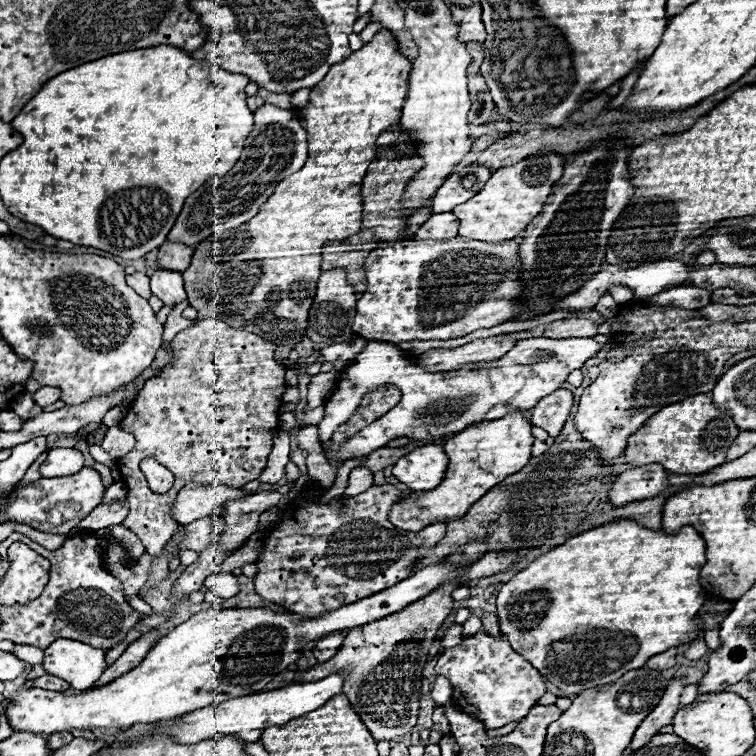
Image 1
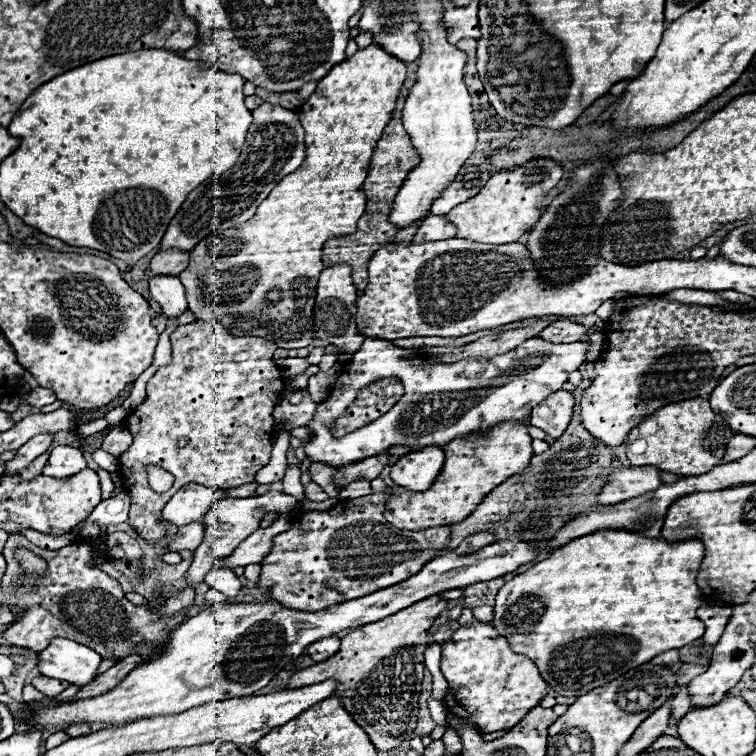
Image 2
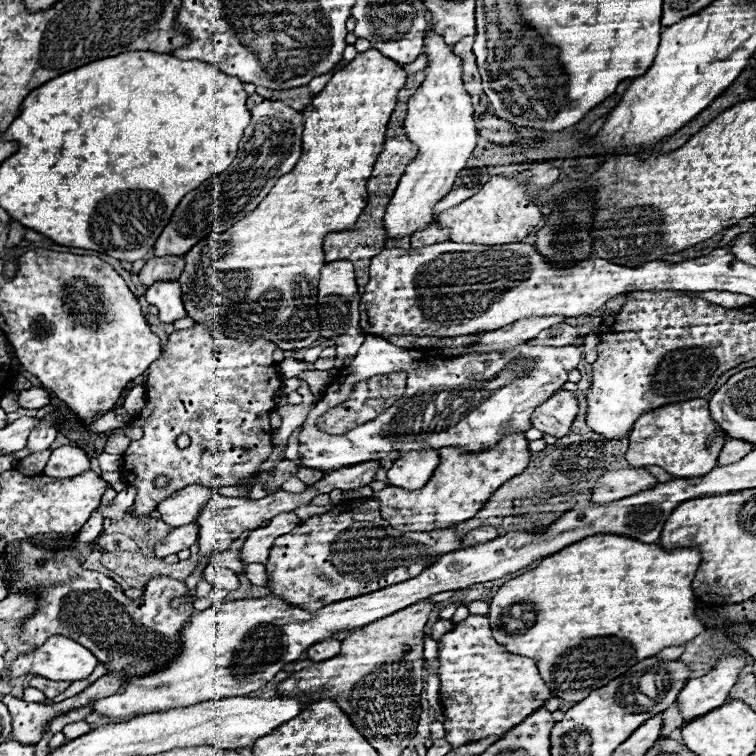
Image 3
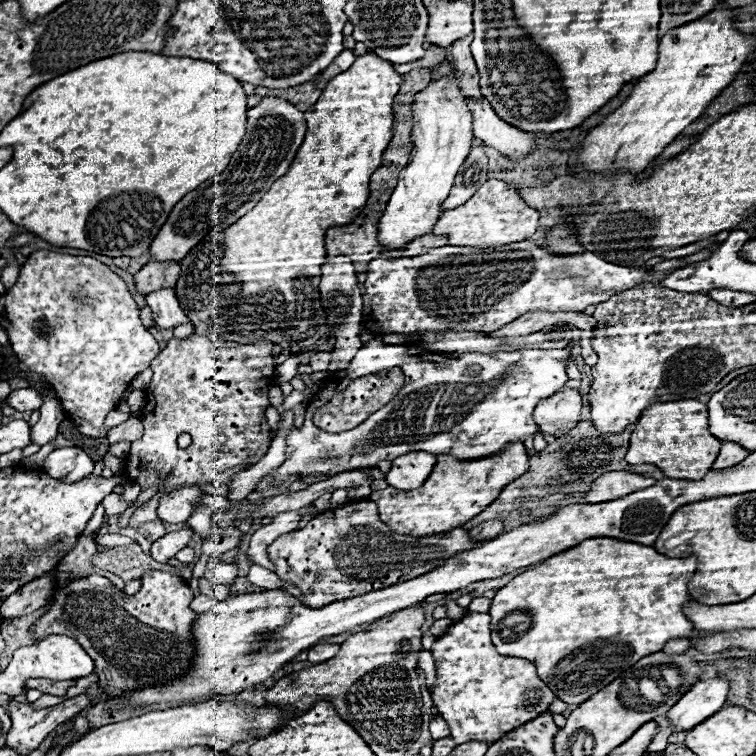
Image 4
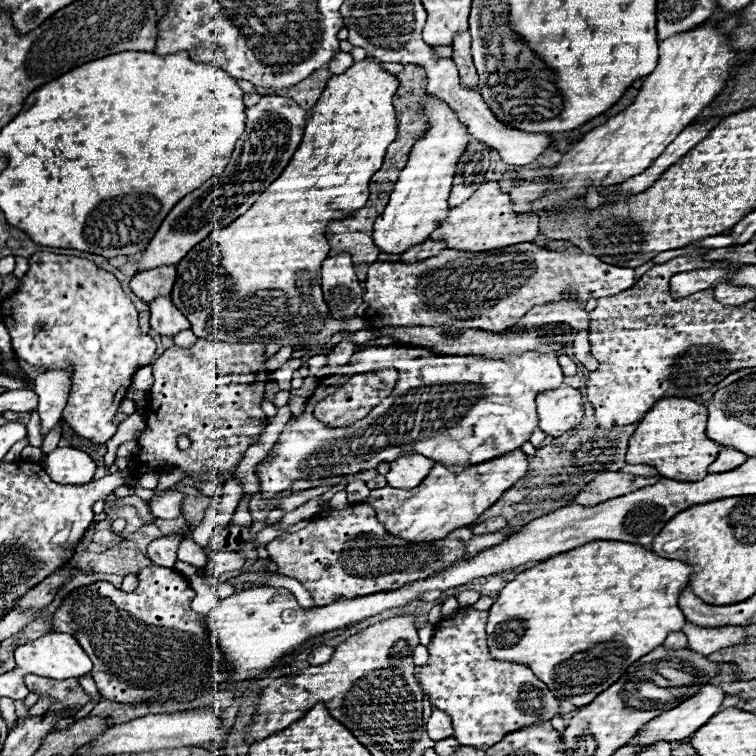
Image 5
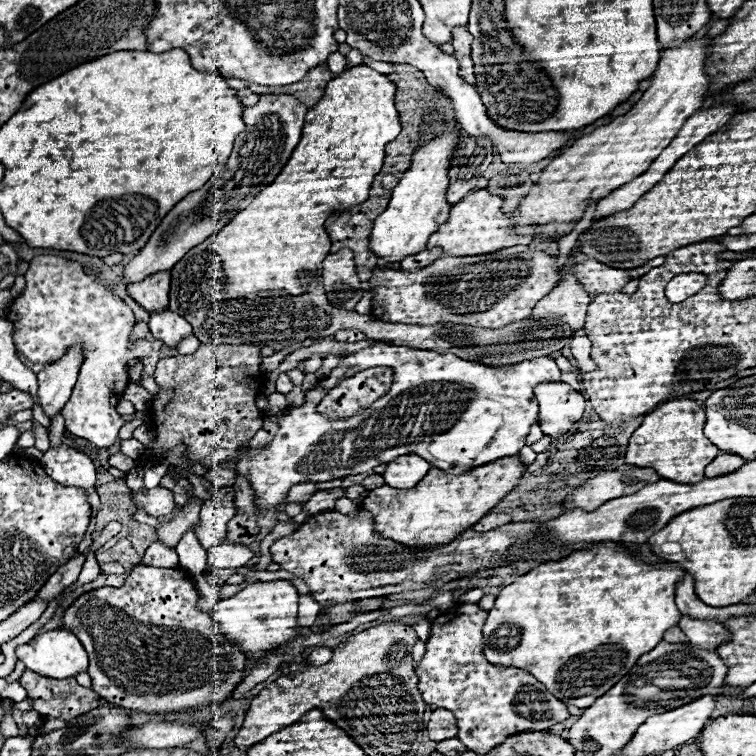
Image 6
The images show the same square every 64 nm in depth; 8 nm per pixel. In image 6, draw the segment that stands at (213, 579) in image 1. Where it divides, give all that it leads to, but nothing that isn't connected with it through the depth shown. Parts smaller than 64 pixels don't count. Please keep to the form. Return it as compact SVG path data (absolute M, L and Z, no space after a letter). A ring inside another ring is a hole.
M224 544L208 552L208 564L212 570L242 568L252 556L254 552L250 548L244 548L242 544Z

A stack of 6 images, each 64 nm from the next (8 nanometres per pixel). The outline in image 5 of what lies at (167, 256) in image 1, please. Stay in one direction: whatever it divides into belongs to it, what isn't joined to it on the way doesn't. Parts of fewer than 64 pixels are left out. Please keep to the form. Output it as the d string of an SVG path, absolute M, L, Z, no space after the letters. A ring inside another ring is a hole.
M158 266L132 276L130 290L144 302L150 302L156 294L170 294L174 280L176 280L176 266Z

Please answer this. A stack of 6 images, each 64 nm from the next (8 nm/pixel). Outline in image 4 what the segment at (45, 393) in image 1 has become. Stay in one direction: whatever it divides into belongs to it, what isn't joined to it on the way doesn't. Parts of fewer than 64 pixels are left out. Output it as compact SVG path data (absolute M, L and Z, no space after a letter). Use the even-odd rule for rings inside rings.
M20 388L20 390L14 390L10 392L8 396L8 404L14 406L16 410L20 412L26 412L26 410L40 410L42 406L42 394L34 388Z

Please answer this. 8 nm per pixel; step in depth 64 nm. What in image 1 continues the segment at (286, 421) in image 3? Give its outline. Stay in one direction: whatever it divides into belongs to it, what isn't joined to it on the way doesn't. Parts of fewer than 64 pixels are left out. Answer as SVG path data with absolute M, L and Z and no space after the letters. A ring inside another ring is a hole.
M318 406L314 410L304 408L302 412L298 412L296 418L298 418L298 424L318 424L324 418L324 408L322 406Z

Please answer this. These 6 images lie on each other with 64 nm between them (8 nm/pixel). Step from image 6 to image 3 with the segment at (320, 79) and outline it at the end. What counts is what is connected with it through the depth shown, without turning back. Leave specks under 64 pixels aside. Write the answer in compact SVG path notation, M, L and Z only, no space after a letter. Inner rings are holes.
M307 85L290 90L270 90L257 86L256 93L262 96L262 98L280 100L280 102L288 104L294 110L304 110L304 106L308 106L308 102L312 102L312 98L314 98L314 94L310 94Z

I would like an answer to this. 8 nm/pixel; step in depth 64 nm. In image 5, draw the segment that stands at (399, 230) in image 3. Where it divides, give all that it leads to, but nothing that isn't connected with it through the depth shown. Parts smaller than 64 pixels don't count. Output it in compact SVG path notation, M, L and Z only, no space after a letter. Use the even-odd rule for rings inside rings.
M426 94L422 98L420 110L428 120L428 130L412 146L410 160L400 170L400 178L390 194L388 206L382 212L382 216L378 216L374 222L372 238L380 252L402 254L404 250L408 250L408 246L430 238L432 230L440 226L442 218L448 216L450 210L446 200L452 188L452 180L456 176L456 164L464 156L466 146L470 142L468 126L458 120L456 112L444 100Z

